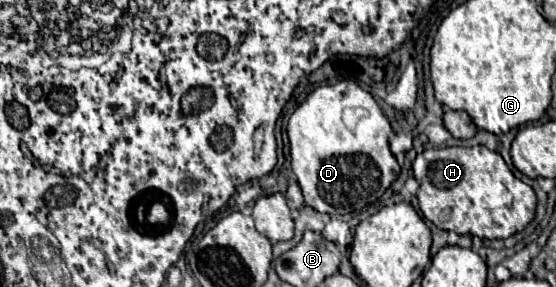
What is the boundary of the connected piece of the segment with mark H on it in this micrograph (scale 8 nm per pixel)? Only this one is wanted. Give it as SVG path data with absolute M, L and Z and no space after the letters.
M486 146L424 150L414 160L414 176L420 182L418 202L422 214L442 230L454 230L456 234L470 234L478 238L508 238L520 232L534 218L536 212L534 190L512 174L498 152L492 152Z

